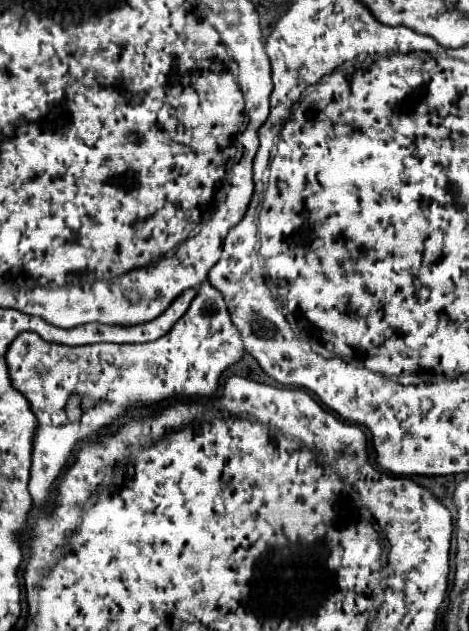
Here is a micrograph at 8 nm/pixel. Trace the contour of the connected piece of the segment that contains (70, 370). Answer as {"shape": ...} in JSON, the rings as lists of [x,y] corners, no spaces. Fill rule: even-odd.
{"shape":[[[209,283],[197,291],[187,313],[171,327],[171,331],[157,341],[143,345],[117,345],[117,343],[95,343],[83,347],[69,347],[59,343],[49,343],[41,339],[37,333],[21,333],[7,351],[9,375],[13,387],[19,389],[31,403],[33,413],[37,415],[39,427],[35,433],[33,447],[33,465],[31,465],[31,481],[29,491],[35,505],[45,505],[55,479],[71,457],[75,445],[89,435],[109,427],[117,417],[127,413],[131,407],[151,407],[161,401],[175,401],[175,397],[213,397],[219,389],[219,375],[233,363],[243,357],[243,341],[239,329],[233,327],[223,295]],[[77,393],[83,401],[83,413],[71,417],[65,413],[65,405],[69,397]]]}

